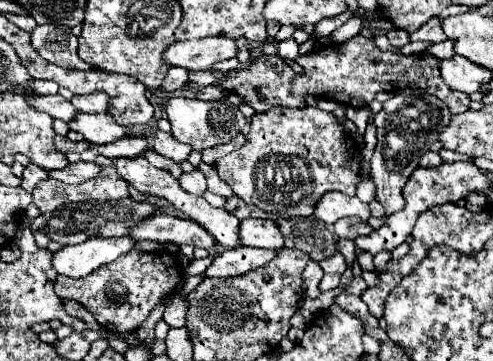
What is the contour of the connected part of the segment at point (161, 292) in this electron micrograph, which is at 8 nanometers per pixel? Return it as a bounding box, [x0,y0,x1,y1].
[55,251,181,333]

